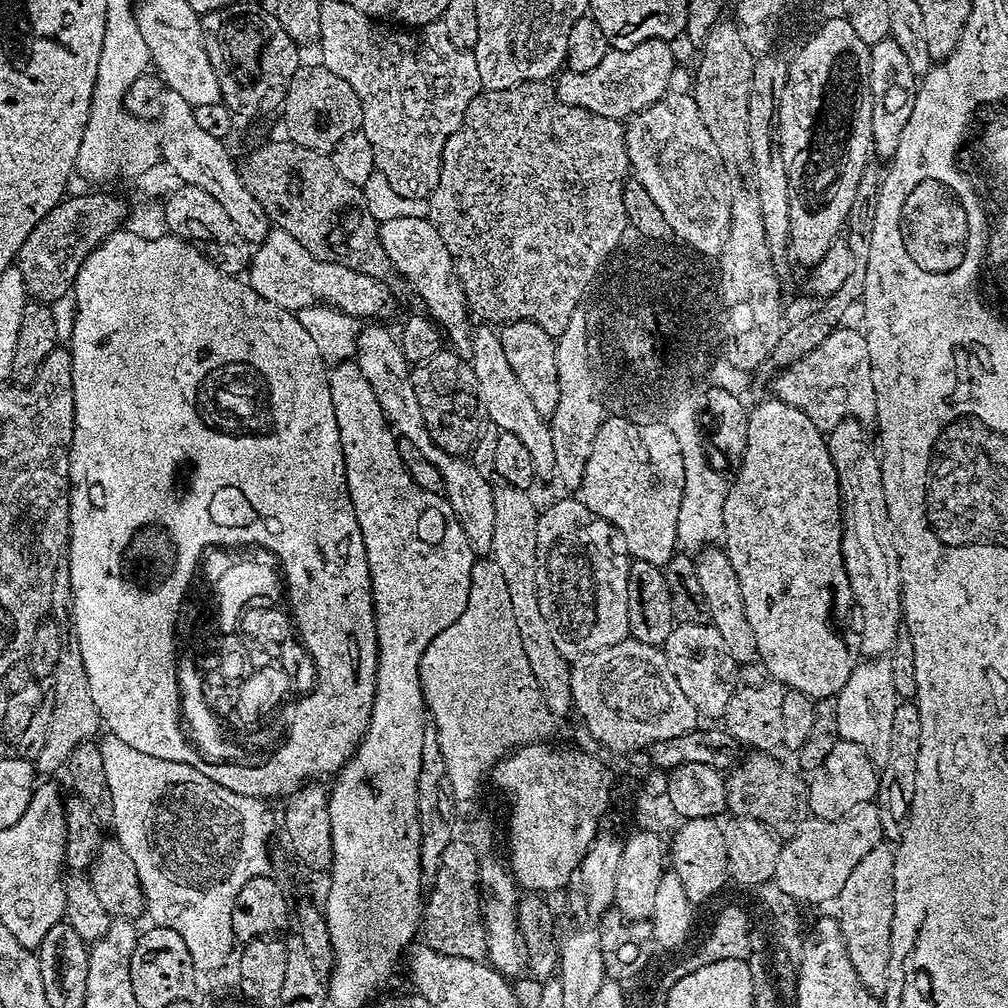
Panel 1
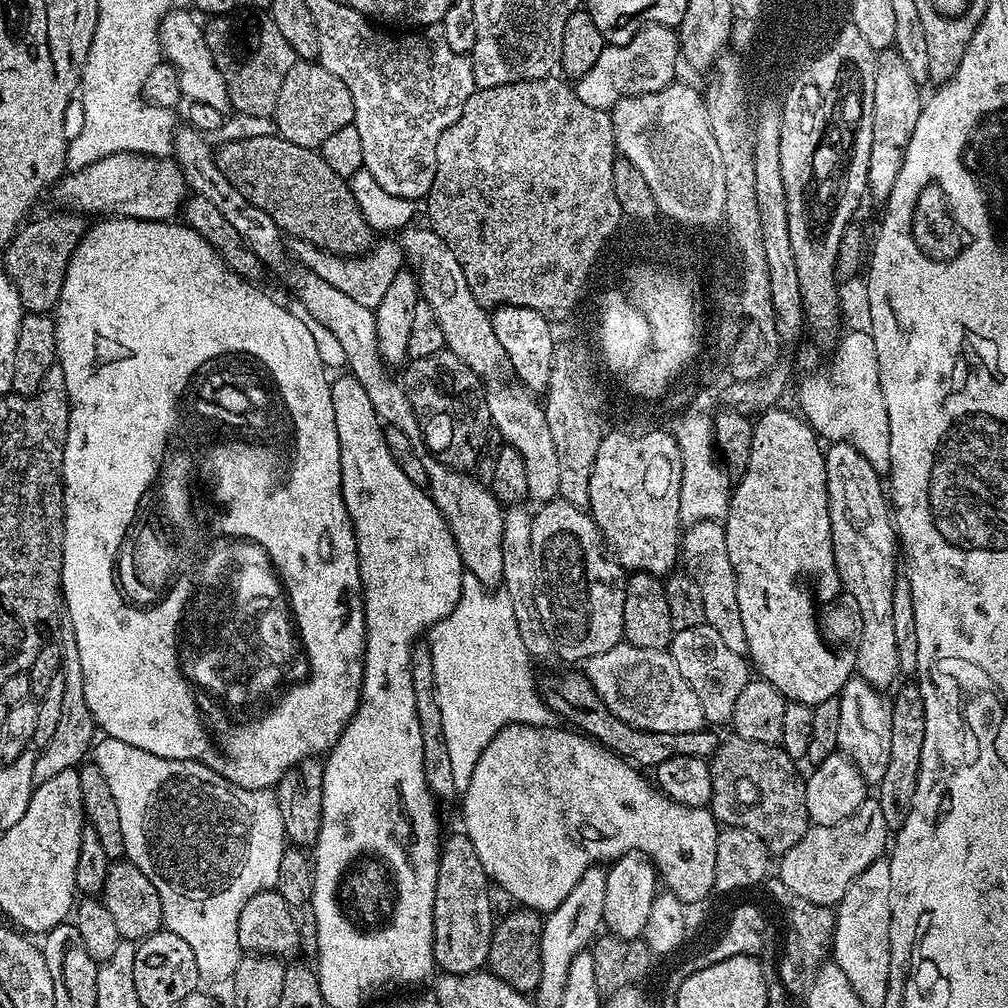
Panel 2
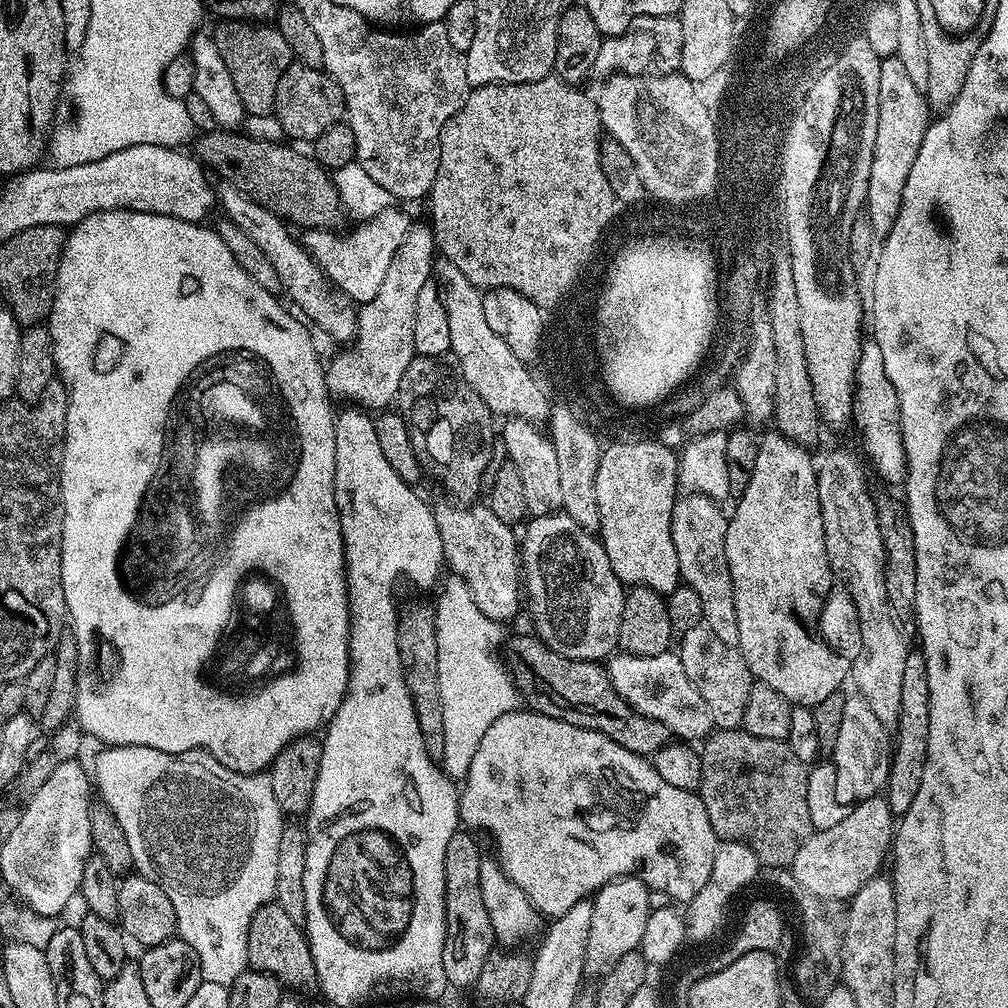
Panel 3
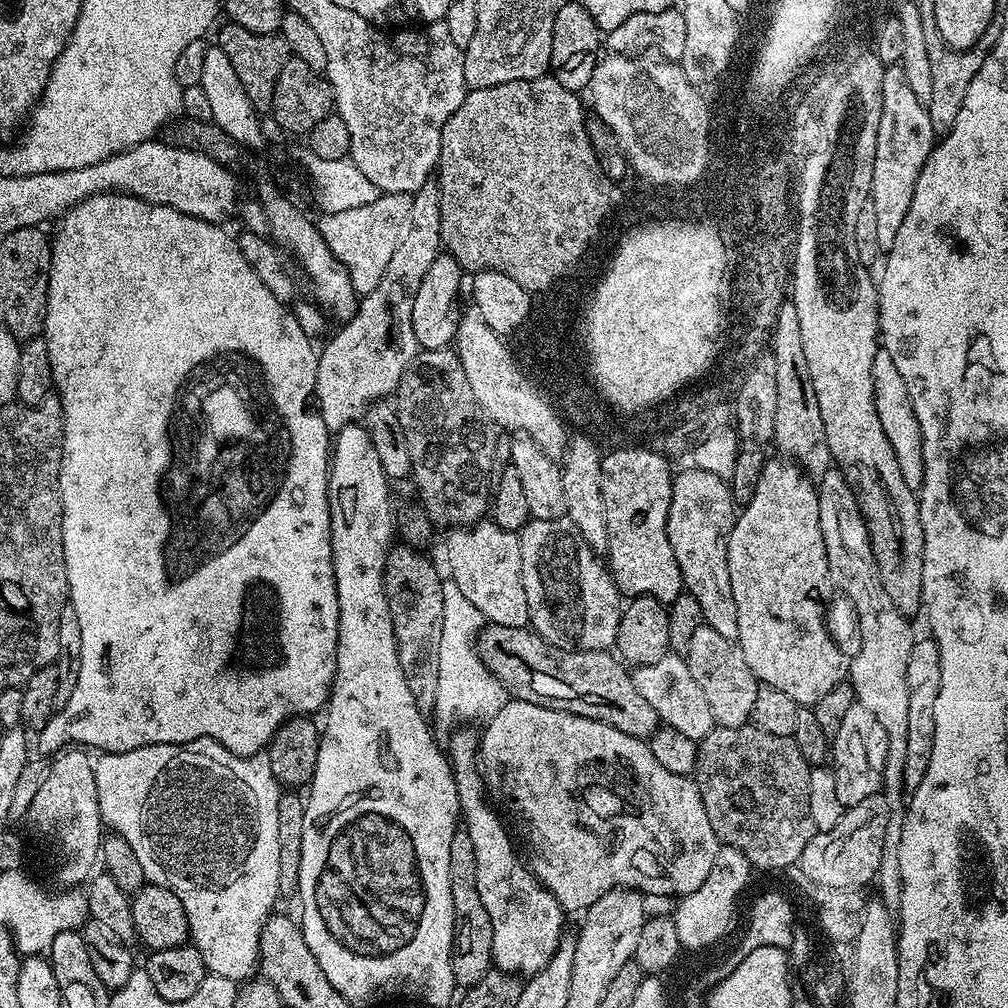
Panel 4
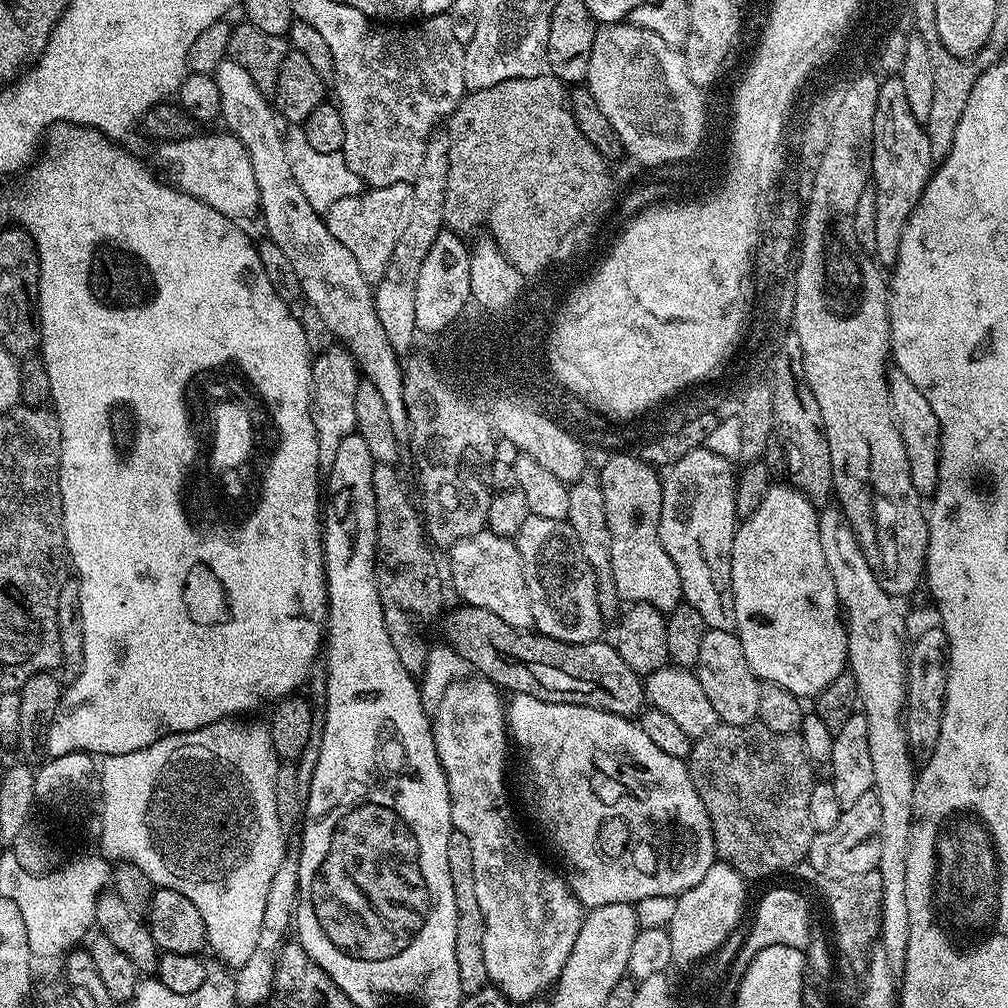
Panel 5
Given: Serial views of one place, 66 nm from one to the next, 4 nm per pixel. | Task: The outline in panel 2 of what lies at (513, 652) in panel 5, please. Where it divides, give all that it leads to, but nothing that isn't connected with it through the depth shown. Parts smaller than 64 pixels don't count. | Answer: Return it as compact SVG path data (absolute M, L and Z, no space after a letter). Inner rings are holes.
M583 671L564 672L557 680L543 681L542 695L544 703L557 717L565 716L569 725L575 726L583 735L601 743L617 756L623 756L629 764L644 770L655 770L666 758L675 756L693 756L708 760L720 746L721 737L712 730L698 732L647 732L641 728L622 722L598 698L594 686Z

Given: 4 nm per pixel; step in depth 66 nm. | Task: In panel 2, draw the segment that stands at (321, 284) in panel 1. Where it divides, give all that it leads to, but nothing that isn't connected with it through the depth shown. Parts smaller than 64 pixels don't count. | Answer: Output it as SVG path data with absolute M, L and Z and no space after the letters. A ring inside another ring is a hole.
M392 238L381 239L384 240L381 244L373 243L369 251L355 258L337 256L316 248L315 245L308 244L304 240L297 239L291 241L290 252L304 267L309 268L314 274L318 274L318 278L324 278L326 282L330 282L330 286L342 290L342 294L354 298L354 302L359 302L362 306L374 310L378 306L378 302L382 302L382 297L386 294L390 282L394 282L394 274L401 272L406 264L403 249L395 239L390 239Z

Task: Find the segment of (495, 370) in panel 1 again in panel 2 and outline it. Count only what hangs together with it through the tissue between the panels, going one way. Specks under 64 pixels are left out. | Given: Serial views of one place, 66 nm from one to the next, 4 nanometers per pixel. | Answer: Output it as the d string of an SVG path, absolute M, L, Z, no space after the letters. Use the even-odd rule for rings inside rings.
M508 384L487 385L484 397L493 429L500 431L503 443L522 454L522 462L526 465L526 490L528 500L537 505L548 504L560 495L558 481L558 446L554 446L554 438L550 434L550 425L546 422L546 414L539 403L536 404L531 395L523 387L511 388Z

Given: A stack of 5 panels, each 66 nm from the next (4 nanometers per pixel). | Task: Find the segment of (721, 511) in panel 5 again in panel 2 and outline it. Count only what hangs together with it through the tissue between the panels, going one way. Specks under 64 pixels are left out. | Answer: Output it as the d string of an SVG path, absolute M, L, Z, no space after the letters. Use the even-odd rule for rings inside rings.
M703 520L689 524L683 529L680 541L683 571L698 582L702 594L702 603L706 609L704 623L722 637L722 642L734 654L747 657L746 630L742 626L742 610L738 610L738 586L734 566L730 566L730 550L726 550L723 523L714 520Z

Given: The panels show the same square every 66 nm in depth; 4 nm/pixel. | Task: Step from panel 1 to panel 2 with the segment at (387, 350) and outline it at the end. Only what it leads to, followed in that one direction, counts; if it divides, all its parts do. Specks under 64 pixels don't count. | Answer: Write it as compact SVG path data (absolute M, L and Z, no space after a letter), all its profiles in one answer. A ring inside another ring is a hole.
M299 262L285 270L284 276L288 284L296 288L295 299L300 300L310 314L326 326L345 350L347 371L358 382L362 382L362 390L370 397L376 416L389 428L402 430L422 466L426 466L428 482L426 491L434 503L440 507L440 512L446 518L448 529L454 534L454 542L458 546L458 554L464 563L464 571L474 574L478 582L496 586L504 579L502 572L502 526L504 512L491 487L484 488L475 475L467 471L446 466L426 446L424 429L420 417L414 414L410 406L410 398L404 392L404 385L399 379L391 376L389 365L384 363L378 346L378 330L376 329L376 314L373 309L354 302L354 298L342 294L335 286L330 286L324 278L318 278L309 268ZM480 483L480 484L479 484Z

